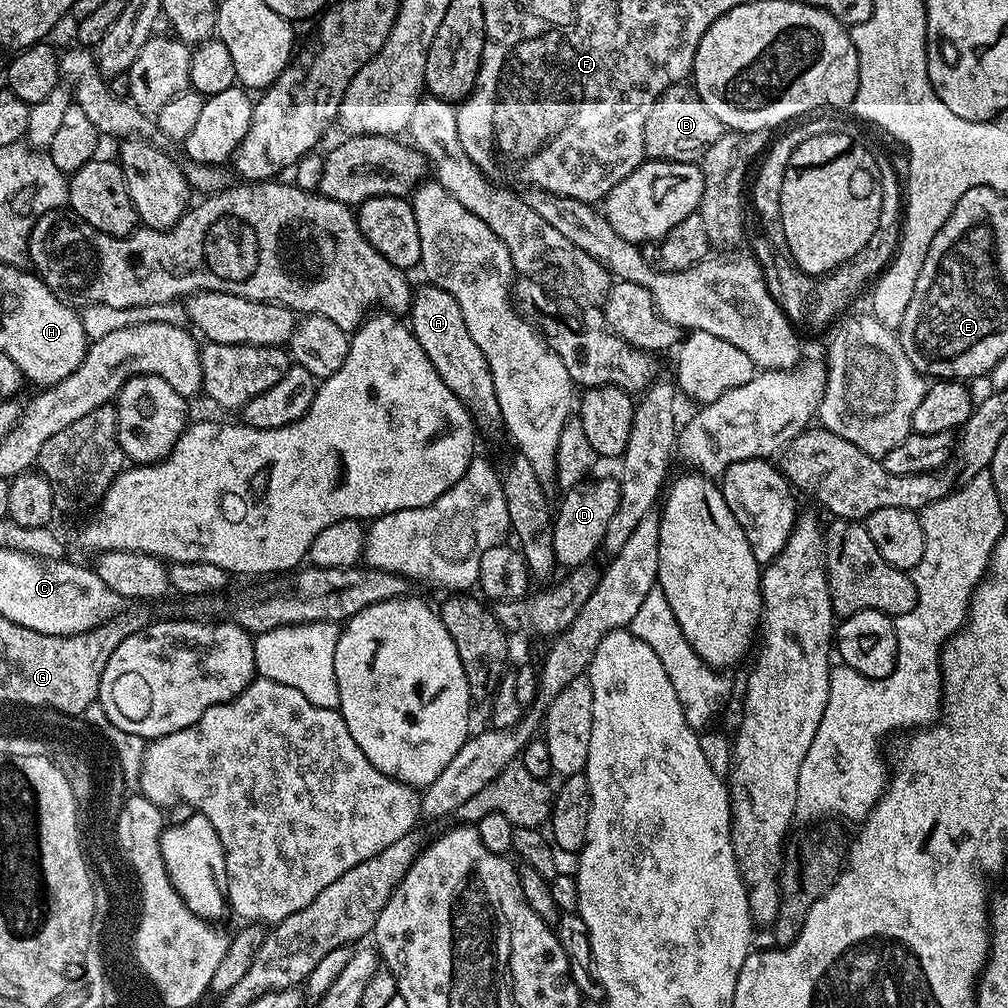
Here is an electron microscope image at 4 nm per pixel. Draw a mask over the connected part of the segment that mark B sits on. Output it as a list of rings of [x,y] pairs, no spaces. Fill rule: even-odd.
[[[687,83],[672,84],[650,106],[650,114],[646,114],[644,127],[644,155],[649,160],[673,160],[690,164],[704,159],[706,150],[718,142],[722,126],[710,106],[702,102],[695,87]]]

